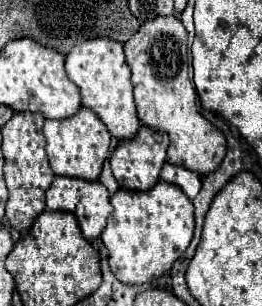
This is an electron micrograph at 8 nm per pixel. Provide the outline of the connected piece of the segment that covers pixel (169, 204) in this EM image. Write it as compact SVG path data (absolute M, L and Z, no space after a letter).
M159 181L149 191L119 189L111 197L111 203L115 211L101 233L101 241L109 251L113 275L125 285L141 285L169 273L193 239L195 219L191 199L175 185Z

